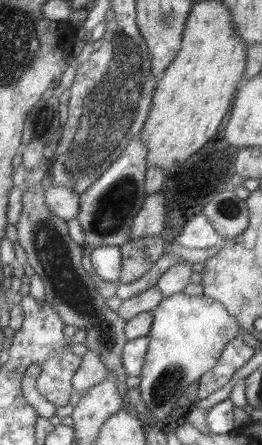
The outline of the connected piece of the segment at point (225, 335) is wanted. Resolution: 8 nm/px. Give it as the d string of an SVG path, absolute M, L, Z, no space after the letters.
M181 291L163 297L152 312L151 327L147 335L149 343L138 388L146 408L159 420L158 424L163 424L165 416L188 384L212 369L222 349L242 330L236 319L222 308L222 304L202 294L188 296Z

